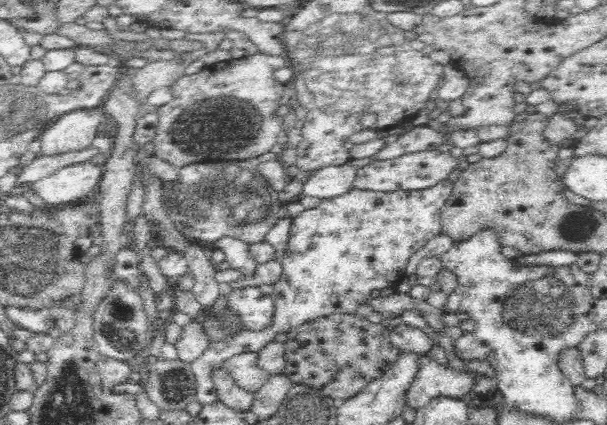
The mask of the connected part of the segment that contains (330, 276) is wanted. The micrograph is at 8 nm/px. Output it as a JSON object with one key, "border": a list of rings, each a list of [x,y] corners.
{"border":[[[446,179],[423,190],[372,191],[352,188],[344,195],[322,200],[318,206],[304,210],[293,219],[292,229],[286,251],[279,257],[283,265],[283,275],[273,286],[271,294],[274,311],[270,323],[260,331],[240,330],[228,333],[222,339],[210,342],[206,351],[194,361],[190,369],[194,374],[197,387],[197,399],[200,404],[208,404],[217,399],[214,374],[223,369],[223,363],[233,355],[246,351],[259,352],[279,333],[287,333],[293,327],[314,321],[316,318],[343,313],[354,314],[355,311],[372,295],[372,291],[394,290],[396,284],[410,272],[410,259],[437,235],[442,232],[441,211],[452,191],[453,182]]]}

